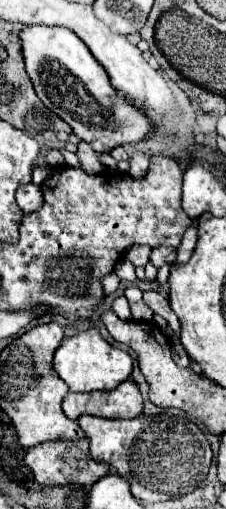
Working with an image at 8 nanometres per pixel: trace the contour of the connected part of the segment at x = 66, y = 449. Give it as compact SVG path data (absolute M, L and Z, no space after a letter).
M86 438L76 440L76 442L42 442L38 446L32 446L26 452L24 460L34 474L34 480L42 486L64 486L64 484L92 486L96 480L108 474L108 464L92 460Z

